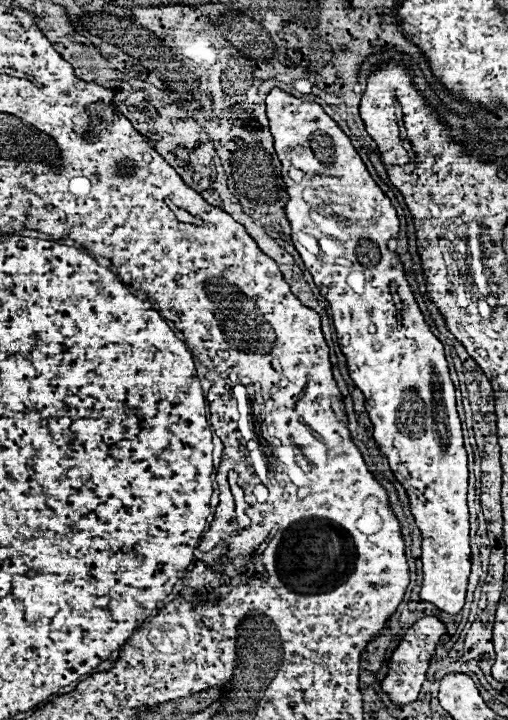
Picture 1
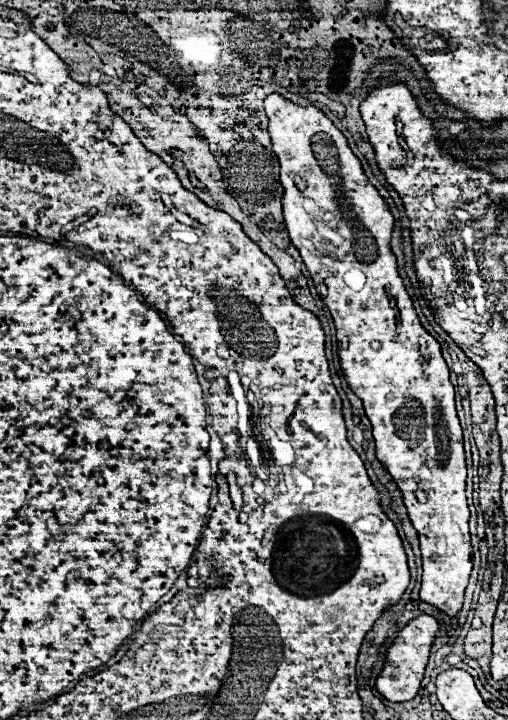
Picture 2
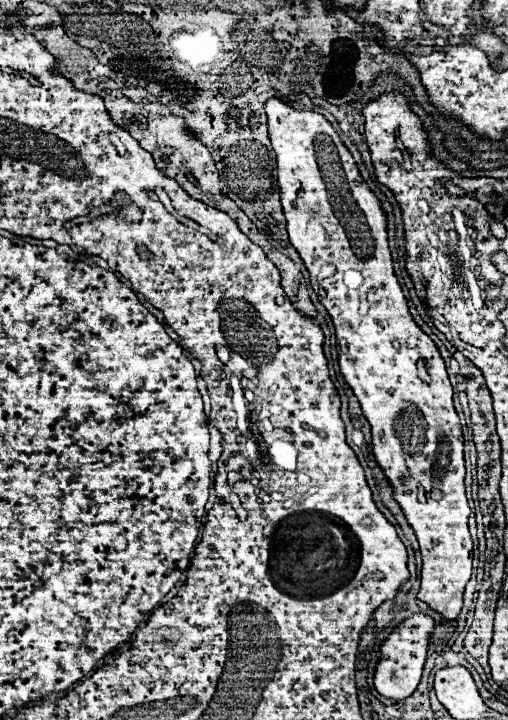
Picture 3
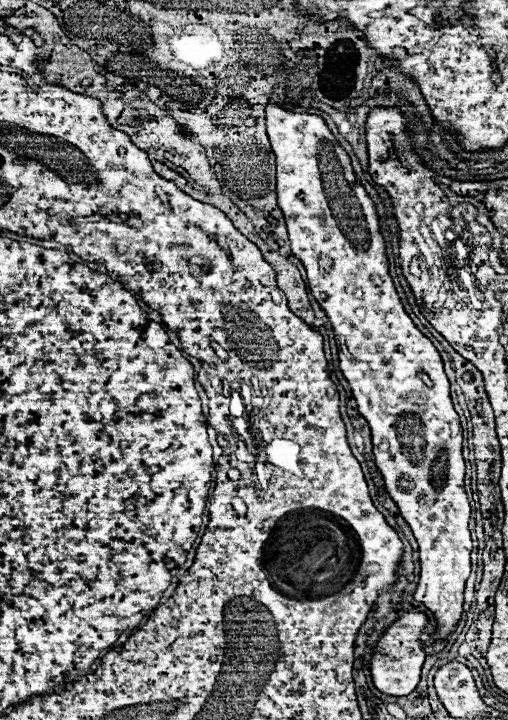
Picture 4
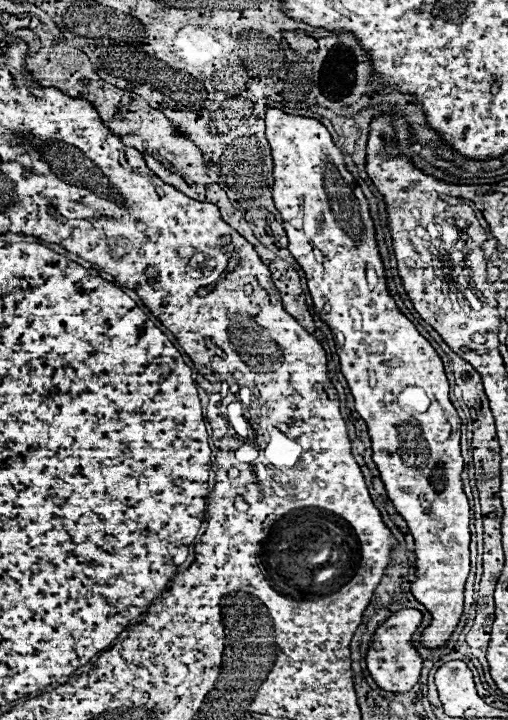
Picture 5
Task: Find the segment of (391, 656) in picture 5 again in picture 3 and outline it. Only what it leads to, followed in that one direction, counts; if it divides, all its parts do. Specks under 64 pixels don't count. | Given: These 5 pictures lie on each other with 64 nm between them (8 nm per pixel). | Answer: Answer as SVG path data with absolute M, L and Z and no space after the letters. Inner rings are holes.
M414 614L406 618L402 624L398 624L394 632L382 642L380 662L374 674L374 686L382 696L392 700L404 700L416 690L422 676L422 668L424 668L424 660L428 652L428 638L432 628L434 628L434 620L430 616Z

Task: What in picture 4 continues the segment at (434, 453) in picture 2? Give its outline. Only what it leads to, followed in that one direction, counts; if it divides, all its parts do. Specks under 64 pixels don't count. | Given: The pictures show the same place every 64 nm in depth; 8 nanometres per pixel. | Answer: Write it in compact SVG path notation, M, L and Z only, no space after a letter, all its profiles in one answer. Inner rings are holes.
M268 104L266 106L266 130L268 130L268 138L270 138L270 144L272 144L272 150L274 150L274 156L276 156L276 196L278 196L278 206L286 218L286 226L288 226L288 236L290 236L290 248L292 248L292 254L304 264L306 268L306 274L308 274L308 286L310 286L310 292L314 294L316 302L320 304L320 308L326 312L332 328L334 328L334 334L338 336L344 348L344 354L340 354L340 370L344 374L344 378L348 380L350 388L352 388L352 394L356 398L356 404L358 404L358 412L366 418L370 430L372 430L372 444L374 444L374 460L376 460L376 466L378 470L382 472L384 476L384 482L386 482L386 490L388 494L392 496L392 500L396 502L402 518L408 522L408 526L412 528L414 532L414 538L418 542L418 556L420 556L420 580L418 580L418 586L414 590L414 598L418 602L422 602L428 610L434 612L434 618L436 618L436 632L430 636L432 640L444 640L448 638L454 628L456 628L456 622L460 620L462 616L462 592L464 592L464 584L466 584L466 578L470 576L470 550L472 550L472 540L470 540L470 530L468 530L468 520L470 520L470 502L468 502L468 496L464 492L464 460L462 460L462 428L460 428L460 420L458 420L458 414L452 406L452 400L450 400L450 384L448 384L448 378L444 374L444 366L442 366L442 358L438 354L438 350L434 348L434 344L414 326L414 322L410 320L410 316L404 312L402 308L402 302L396 294L396 288L392 284L392 278L388 274L388 258L384 254L384 240L382 240L382 234L380 234L380 228L378 228L378 216L376 216L376 210L374 210L374 202L370 200L370 196L366 194L366 190L356 184L356 182L350 182L350 180L356 180L354 172L352 172L352 164L350 164L350 158L348 154L344 152L342 146L338 146L334 134L328 130L326 122L320 118L320 116L314 116L314 114L298 114L298 112L288 112L276 104ZM408 392L420 392L422 398L426 398L426 404L422 406L416 406L416 404L410 404L406 402L406 394Z

